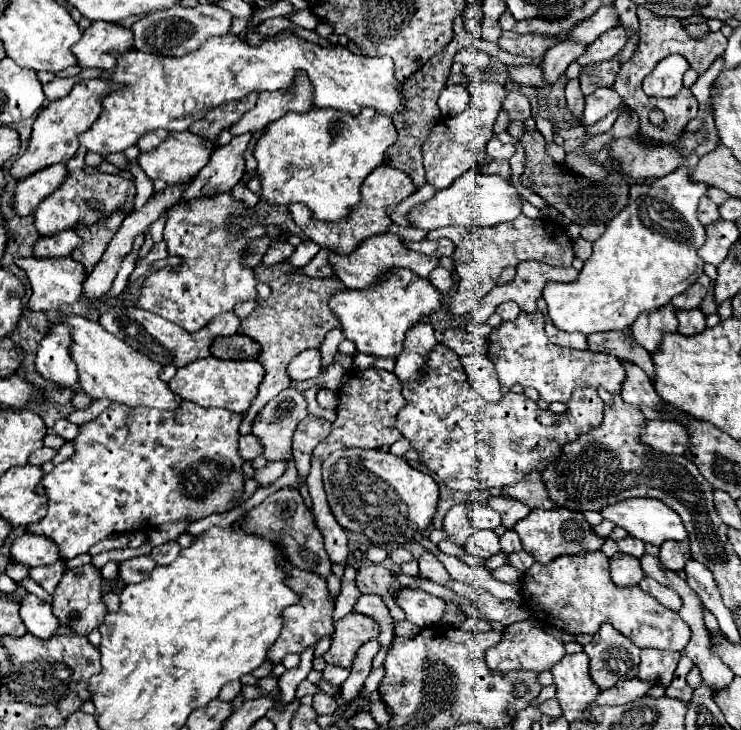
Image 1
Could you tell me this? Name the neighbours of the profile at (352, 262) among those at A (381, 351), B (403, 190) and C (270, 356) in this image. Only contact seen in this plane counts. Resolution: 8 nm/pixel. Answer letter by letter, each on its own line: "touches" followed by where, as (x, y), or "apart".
A: touches (384, 274)
B: touches (358, 245)
C: touches (340, 279)

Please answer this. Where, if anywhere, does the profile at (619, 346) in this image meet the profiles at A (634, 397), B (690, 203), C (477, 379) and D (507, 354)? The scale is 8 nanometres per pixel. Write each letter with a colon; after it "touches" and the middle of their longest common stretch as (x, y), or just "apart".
A: touches (638, 366)
B: touches (605, 331)
C: apart
D: touches (605, 353)

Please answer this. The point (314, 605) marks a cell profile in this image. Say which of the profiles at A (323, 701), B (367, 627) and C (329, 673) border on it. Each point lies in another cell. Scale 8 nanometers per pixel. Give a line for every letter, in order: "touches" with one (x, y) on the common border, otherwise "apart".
A: apart
B: touches (334, 629)
C: apart

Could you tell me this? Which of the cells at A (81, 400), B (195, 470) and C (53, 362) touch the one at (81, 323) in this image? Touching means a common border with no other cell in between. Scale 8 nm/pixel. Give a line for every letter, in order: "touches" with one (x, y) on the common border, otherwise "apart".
A: touches (85, 392)
B: touches (147, 406)
C: touches (68, 349)

